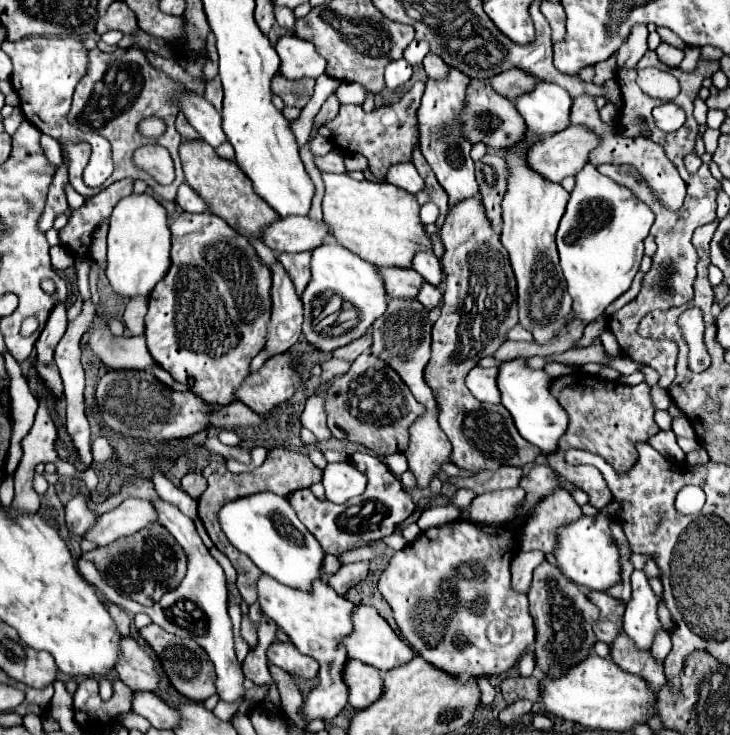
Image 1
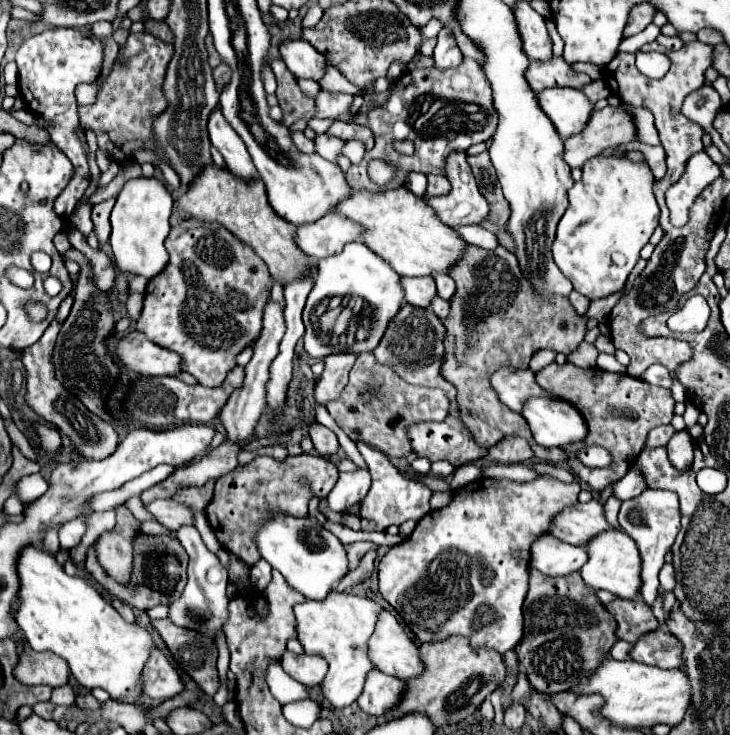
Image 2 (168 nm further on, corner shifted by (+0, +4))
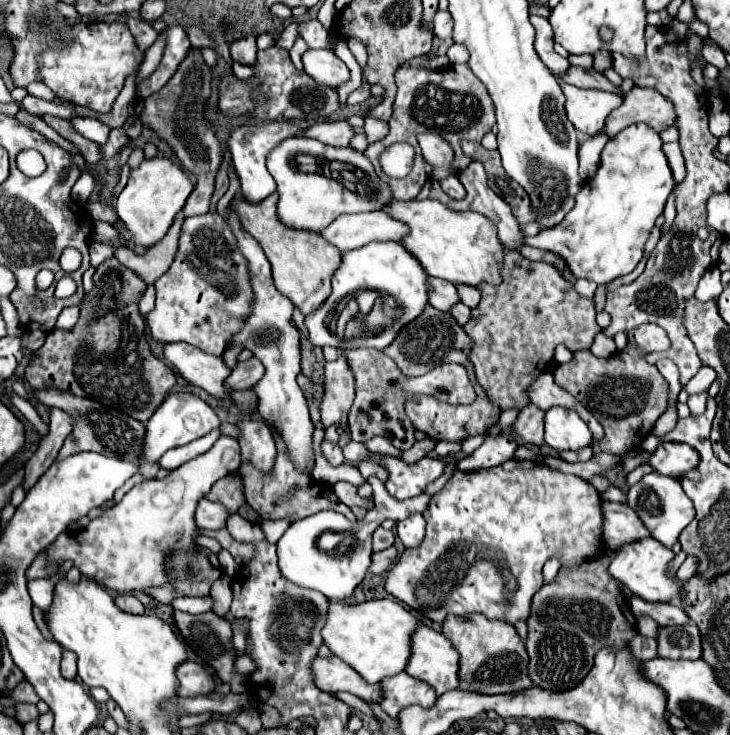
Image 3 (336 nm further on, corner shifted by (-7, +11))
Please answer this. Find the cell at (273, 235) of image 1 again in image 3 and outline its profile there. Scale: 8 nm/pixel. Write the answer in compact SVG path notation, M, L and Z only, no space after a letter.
M372 211L340 215L322 231L322 237L346 253L370 241L402 241L408 231L406 223L390 217L386 211Z

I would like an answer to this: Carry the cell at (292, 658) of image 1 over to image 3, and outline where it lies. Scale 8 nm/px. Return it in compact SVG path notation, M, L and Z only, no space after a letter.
M316 657L312 663L314 669L314 679L316 685L322 691L328 693L338 693L338 691L348 691L360 699L364 699L366 703L374 703L378 705L382 699L382 685L370 685L366 681L362 681L362 677L350 669L350 665L346 665L340 657Z

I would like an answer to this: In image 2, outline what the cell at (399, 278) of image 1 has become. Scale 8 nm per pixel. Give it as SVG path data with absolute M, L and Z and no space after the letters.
M421 276L421 278L401 278L401 288L405 294L405 302L419 306L419 308L427 308L431 298L437 294L435 282L431 276Z

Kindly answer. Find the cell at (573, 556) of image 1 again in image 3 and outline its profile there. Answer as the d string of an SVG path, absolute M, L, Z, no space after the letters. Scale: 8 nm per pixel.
M640 539L634 543L628 543L616 551L614 561L610 563L610 575L616 577L622 585L626 585L634 595L646 599L646 601L660 601L660 603L670 603L670 601L682 601L682 583L668 575L668 565L674 559L674 551L666 549L662 543L656 539Z

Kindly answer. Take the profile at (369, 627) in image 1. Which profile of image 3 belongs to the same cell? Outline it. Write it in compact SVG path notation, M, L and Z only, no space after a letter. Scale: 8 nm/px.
M420 625L412 635L412 657L406 673L426 681L438 695L458 689L458 651L442 633Z

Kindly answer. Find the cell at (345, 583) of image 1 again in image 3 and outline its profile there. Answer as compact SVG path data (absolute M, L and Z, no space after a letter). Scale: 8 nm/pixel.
M394 545L388 547L388 549L384 549L384 551L374 553L374 557L372 557L372 565L370 565L370 573L376 573L376 575L386 573L386 571L394 565L396 557L398 557L398 549L396 549Z

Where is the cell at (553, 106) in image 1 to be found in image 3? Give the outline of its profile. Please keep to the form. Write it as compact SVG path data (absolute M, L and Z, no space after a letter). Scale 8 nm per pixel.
M562 83L566 95L566 113L572 125L584 135L598 135L604 129L606 117L612 109L622 105L622 95L596 91L596 89L578 89L574 85Z

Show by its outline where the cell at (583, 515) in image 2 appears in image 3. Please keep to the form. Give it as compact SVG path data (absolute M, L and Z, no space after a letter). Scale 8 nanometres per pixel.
M604 503L604 529L602 539L608 549L618 549L630 541L640 541L642 537L650 537L646 525L634 509L622 503Z

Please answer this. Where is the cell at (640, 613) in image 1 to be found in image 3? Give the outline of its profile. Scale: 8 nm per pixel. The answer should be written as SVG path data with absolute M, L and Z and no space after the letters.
M660 473L644 475L636 485L632 485L628 489L628 505L634 511L638 511L640 519L646 523L652 537L666 547L672 547L678 541L680 531L694 519L692 501L684 493L680 481L674 477L662 477Z

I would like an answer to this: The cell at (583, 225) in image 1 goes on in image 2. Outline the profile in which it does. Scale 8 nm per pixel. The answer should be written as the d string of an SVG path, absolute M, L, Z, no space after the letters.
M621 154L607 158L595 156L585 162L583 178L575 182L575 186L569 190L569 208L557 226L557 236L551 248L555 264L559 266L563 276L569 278L573 288L579 294L587 296L589 300L599 300L623 290L627 276L631 274L633 266L639 260L639 250L649 242L659 222L659 206L655 202L651 188L655 178L649 166L645 162L633 164L629 160L619 160L619 158Z

